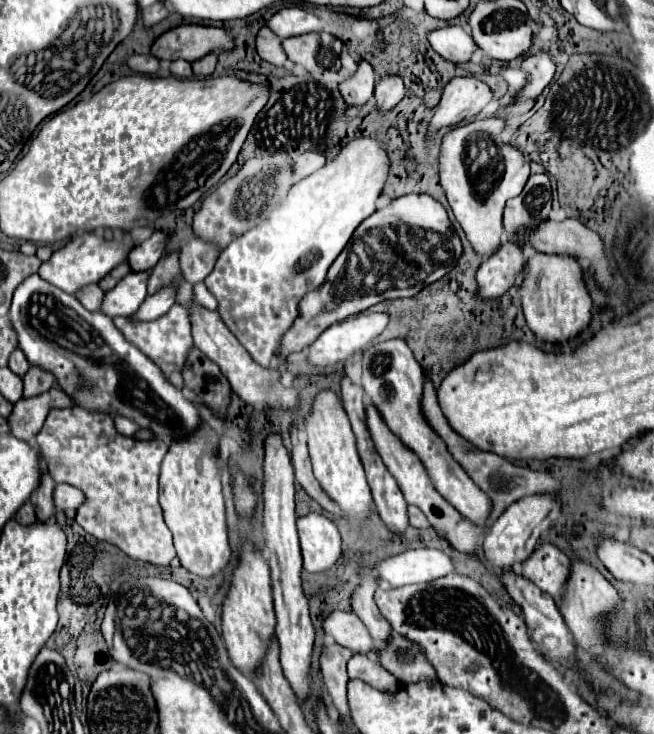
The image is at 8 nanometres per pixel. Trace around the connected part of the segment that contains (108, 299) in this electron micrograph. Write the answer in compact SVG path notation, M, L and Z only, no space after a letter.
M150 270L132 272L124 276L112 290L106 292L102 302L102 312L108 316L132 316L146 298L146 284Z

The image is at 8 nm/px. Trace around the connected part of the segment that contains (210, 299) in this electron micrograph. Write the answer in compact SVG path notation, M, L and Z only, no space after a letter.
M202 282L194 286L194 302L200 304L202 308L206 308L206 310L216 310L218 307L216 298L206 290L206 286Z

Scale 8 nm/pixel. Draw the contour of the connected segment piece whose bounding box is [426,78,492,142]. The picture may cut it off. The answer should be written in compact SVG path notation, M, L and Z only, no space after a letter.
M452 78L434 108L434 116L428 122L428 142L442 128L454 128L456 124L476 116L492 100L490 88L476 78Z

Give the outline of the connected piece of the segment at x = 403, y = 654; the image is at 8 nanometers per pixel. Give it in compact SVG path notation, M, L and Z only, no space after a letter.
M394 634L392 642L380 652L380 664L392 672L398 682L420 682L424 678L436 678L434 668L426 662L420 648L406 638Z

